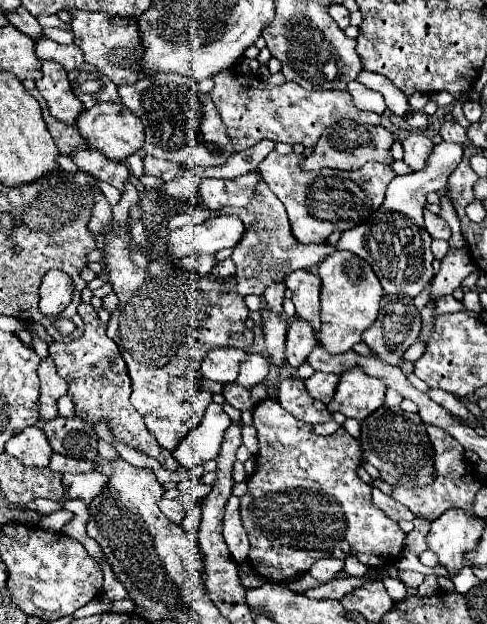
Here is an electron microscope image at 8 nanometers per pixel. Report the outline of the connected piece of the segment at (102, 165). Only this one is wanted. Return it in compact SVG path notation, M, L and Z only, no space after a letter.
M74 148L70 152L70 158L82 172L92 174L96 180L104 180L104 182L116 186L120 192L124 190L124 182L128 178L128 168L122 162L114 162L114 160L106 158L96 148Z

